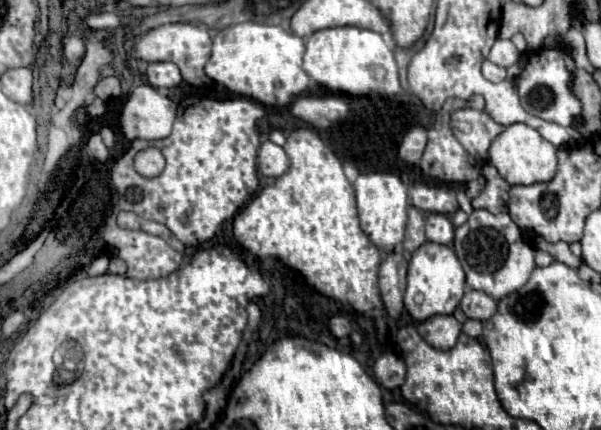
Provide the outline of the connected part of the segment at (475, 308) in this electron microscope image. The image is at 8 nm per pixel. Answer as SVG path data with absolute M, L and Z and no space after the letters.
M468 290L460 302L460 308L464 310L464 314L468 318L474 318L474 320L488 320L490 316L496 314L496 300L490 298L488 294L484 292L478 292L478 290Z

